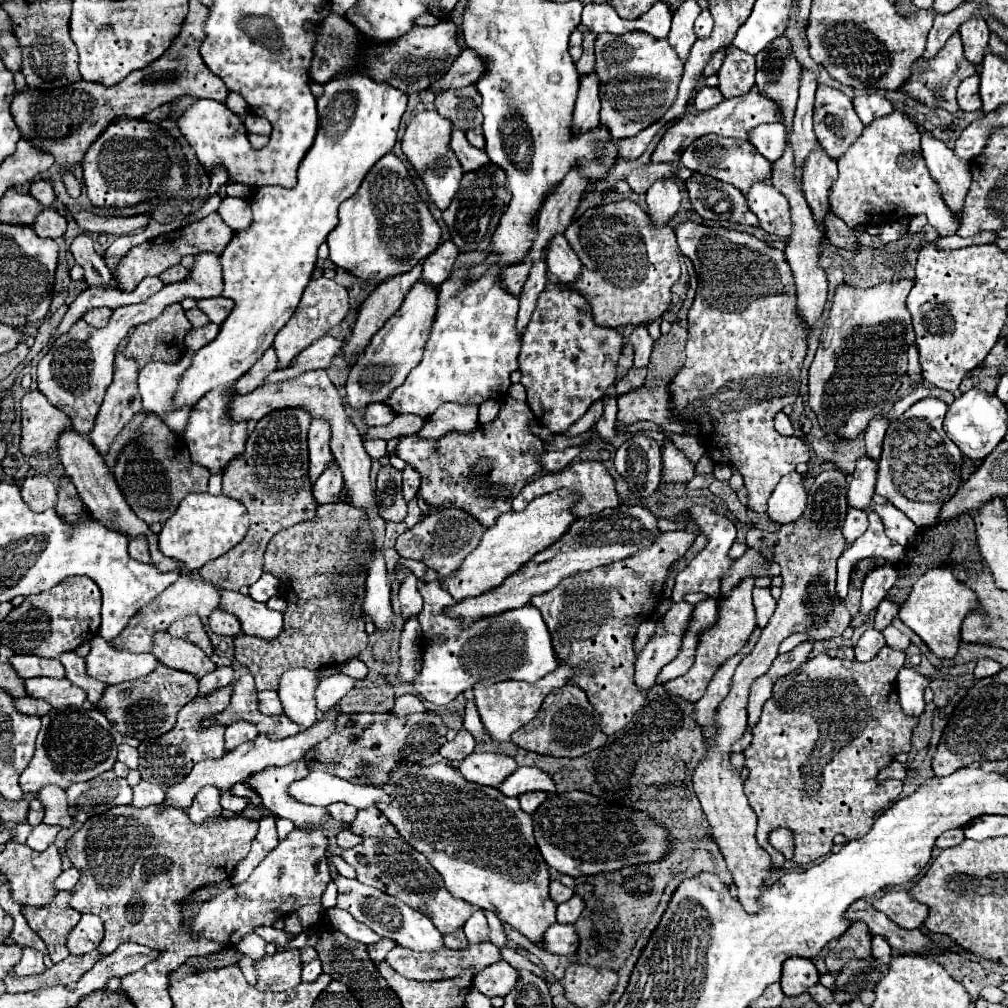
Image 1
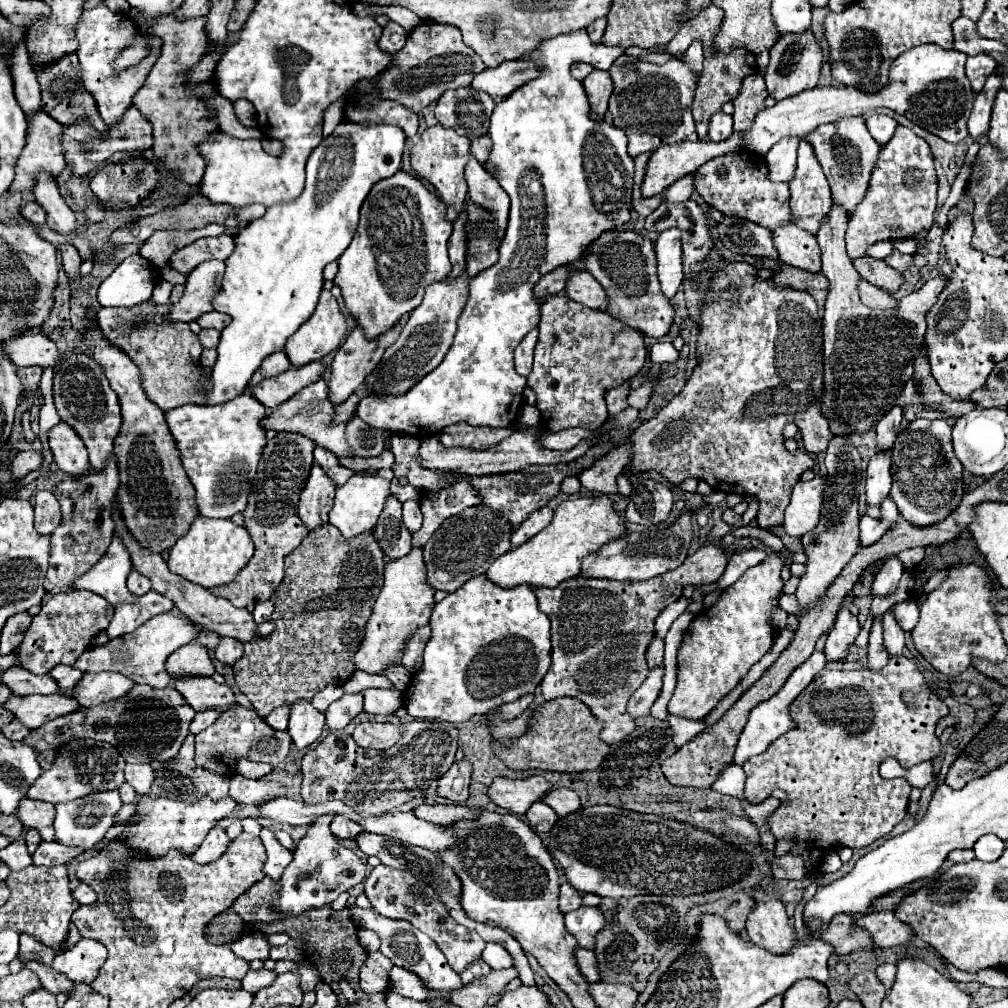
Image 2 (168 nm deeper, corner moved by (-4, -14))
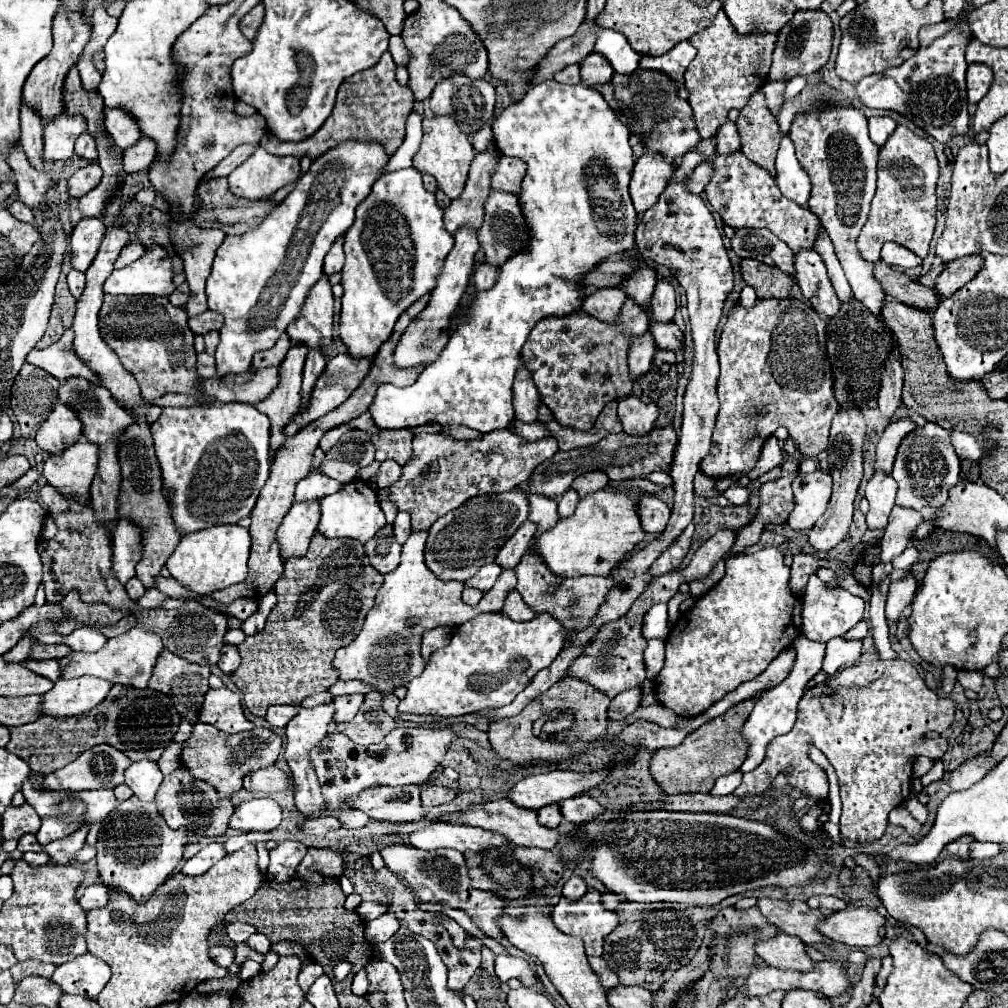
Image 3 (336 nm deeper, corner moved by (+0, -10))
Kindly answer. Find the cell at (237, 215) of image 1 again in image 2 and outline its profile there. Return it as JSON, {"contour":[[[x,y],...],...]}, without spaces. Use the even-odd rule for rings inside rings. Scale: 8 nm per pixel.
{"contour":[[[208,224],[208,226],[202,228],[202,230],[184,230],[184,232],[182,232],[182,230],[158,230],[158,232],[154,232],[154,234],[142,244],[142,248],[140,248],[138,254],[140,254],[144,260],[152,262],[154,266],[162,268],[162,266],[168,264],[170,256],[172,256],[176,250],[192,244],[192,242],[198,240],[198,238],[220,236],[224,230],[226,230],[226,226],[222,226],[222,224]]]}

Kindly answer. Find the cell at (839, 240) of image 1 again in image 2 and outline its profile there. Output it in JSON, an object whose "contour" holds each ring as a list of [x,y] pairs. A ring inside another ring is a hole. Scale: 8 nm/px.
{"contour":[[[866,256],[866,258],[856,258],[854,266],[864,280],[868,280],[870,284],[874,284],[890,294],[898,292],[904,284],[904,276],[898,270],[890,268],[884,260],[876,260],[876,258]]]}

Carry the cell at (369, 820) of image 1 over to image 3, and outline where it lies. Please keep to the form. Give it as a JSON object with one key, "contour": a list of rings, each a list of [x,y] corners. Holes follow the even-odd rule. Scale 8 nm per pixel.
{"contour":[[[386,844],[380,848],[380,856],[384,858],[384,864],[398,876],[402,876],[412,890],[416,892],[416,896],[420,898],[420,902],[430,902],[430,904],[440,904],[440,906],[448,906],[448,908],[458,908],[462,912],[466,912],[472,922],[490,938],[494,938],[496,942],[504,942],[504,936],[500,932],[500,928],[496,926],[496,916],[502,914],[502,898],[484,890],[478,890],[470,884],[470,876],[468,876],[468,868],[466,868],[466,860],[464,854],[456,852],[456,850],[440,850],[438,856],[434,852],[428,850],[420,850],[414,848],[410,844]]]}

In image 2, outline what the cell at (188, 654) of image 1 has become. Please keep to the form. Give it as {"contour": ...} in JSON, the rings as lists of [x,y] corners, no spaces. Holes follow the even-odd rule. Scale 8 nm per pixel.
{"contour":[[[178,678],[174,688],[186,698],[186,702],[196,710],[230,710],[236,706],[234,692],[226,684],[216,684],[212,678]]]}

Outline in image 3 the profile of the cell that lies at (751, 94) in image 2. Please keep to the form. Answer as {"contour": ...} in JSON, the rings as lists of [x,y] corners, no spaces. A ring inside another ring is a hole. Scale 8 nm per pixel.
{"contour":[[[758,88],[750,96],[748,104],[740,110],[736,126],[742,140],[742,154],[774,176],[774,158],[782,136],[776,128],[776,120],[766,104],[762,88]]]}

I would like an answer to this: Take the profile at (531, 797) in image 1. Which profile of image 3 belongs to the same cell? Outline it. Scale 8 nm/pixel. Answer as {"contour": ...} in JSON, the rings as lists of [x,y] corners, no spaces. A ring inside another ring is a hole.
{"contour":[[[548,804],[548,806],[540,808],[538,810],[538,820],[546,828],[556,828],[562,822],[562,818],[560,818],[560,806],[558,804]]]}

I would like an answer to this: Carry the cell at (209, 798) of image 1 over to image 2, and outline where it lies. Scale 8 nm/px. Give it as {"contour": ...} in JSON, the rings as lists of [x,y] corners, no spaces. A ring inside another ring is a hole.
{"contour":[[[216,826],[216,828],[212,828],[212,830],[208,832],[206,840],[204,840],[202,846],[194,852],[192,860],[194,860],[196,864],[210,864],[212,860],[218,860],[218,858],[226,852],[228,844],[230,844],[230,838],[226,836],[226,832],[224,832],[222,828]]]}

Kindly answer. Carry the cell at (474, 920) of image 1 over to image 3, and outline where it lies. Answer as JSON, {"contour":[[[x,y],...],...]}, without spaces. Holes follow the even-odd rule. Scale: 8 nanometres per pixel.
{"contour":[[[496,954],[494,970],[502,982],[508,982],[510,978],[520,978],[524,986],[532,986],[538,992],[544,992],[542,984],[538,982],[538,978],[534,978],[534,974],[530,970],[530,964],[522,958],[516,958],[512,954]]]}

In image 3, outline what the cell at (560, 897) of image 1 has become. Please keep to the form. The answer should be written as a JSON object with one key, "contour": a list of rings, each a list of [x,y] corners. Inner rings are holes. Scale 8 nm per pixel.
{"contour":[[[570,876],[562,886],[562,896],[566,900],[580,900],[586,894],[586,882],[580,876]]]}

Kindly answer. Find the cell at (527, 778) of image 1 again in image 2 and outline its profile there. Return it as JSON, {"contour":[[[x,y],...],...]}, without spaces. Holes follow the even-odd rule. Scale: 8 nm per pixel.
{"contour":[[[554,788],[554,790],[550,790],[546,794],[546,798],[544,798],[544,804],[552,806],[552,810],[558,816],[568,816],[568,814],[572,814],[572,812],[582,808],[578,794],[568,790],[568,788]]]}

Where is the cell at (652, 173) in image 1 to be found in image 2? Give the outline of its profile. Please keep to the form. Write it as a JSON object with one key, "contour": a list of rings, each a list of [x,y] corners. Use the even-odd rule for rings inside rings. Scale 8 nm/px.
{"contour":[[[688,174],[688,176],[676,180],[672,186],[668,186],[664,190],[664,194],[666,194],[664,200],[668,200],[668,202],[684,202],[684,200],[690,200],[692,192],[694,192],[694,178],[692,178],[692,174]]]}

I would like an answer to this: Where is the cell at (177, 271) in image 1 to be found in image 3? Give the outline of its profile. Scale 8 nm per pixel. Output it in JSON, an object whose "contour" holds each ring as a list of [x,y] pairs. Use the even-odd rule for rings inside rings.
{"contour":[[[184,282],[184,284],[180,284],[170,296],[168,296],[168,300],[174,304],[174,306],[184,306],[186,304],[186,300],[188,300],[188,284]]]}

